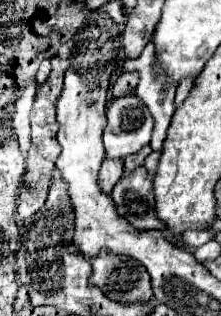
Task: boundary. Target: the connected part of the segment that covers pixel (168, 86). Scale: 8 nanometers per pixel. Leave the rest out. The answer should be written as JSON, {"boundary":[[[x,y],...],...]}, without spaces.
{"boundary":[[[149,41],[145,51],[141,53],[141,57],[127,59],[123,63],[123,69],[137,71],[141,77],[141,101],[151,109],[151,115],[155,119],[151,147],[155,151],[161,151],[169,121],[175,111],[173,99],[175,99],[177,85],[169,77],[157,75],[153,71],[153,65],[155,65],[155,45],[153,45],[153,41]]]}

